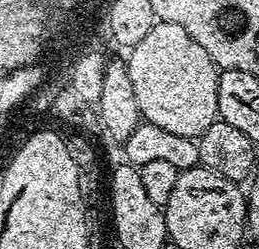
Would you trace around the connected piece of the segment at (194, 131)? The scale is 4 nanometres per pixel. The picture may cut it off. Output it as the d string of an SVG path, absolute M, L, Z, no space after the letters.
M158 21L142 41L128 50L127 64L131 83L135 86L135 99L139 99L139 111L146 122L171 131L174 135L196 139L211 123L218 120L217 115L217 78L219 70L213 60L175 23Z

